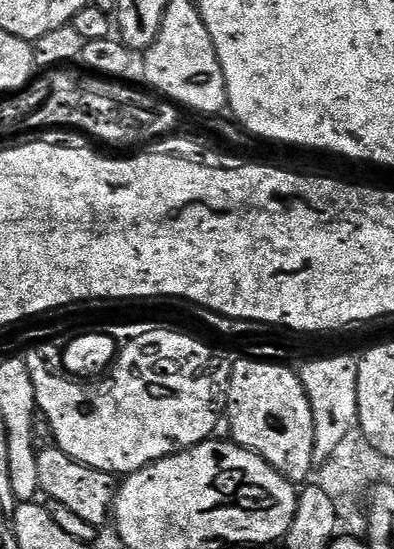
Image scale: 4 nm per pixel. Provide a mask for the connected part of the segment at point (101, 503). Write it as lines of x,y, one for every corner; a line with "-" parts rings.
50,445
38,452
35,457
35,468
39,474
39,489
46,498
53,503
65,505
72,513
77,513
81,521
89,521
89,525
97,528
108,522
115,505
115,492
117,490
116,476
107,475
103,471
93,469
76,459
70,459
58,446

